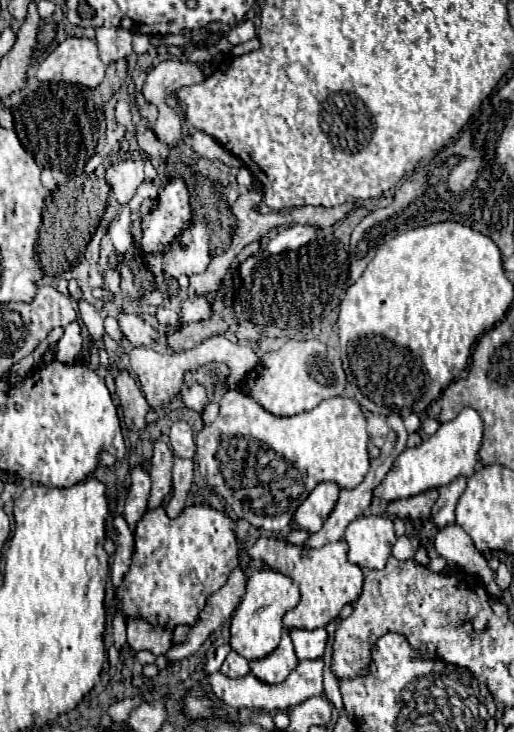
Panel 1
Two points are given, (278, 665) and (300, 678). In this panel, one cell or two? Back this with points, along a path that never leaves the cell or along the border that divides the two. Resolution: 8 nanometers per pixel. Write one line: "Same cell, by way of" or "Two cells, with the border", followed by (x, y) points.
Two cells, with the border (250, 673), (254, 674), (258, 680), (266, 682), (266, 684), (280, 684), (298, 667), (299, 661)

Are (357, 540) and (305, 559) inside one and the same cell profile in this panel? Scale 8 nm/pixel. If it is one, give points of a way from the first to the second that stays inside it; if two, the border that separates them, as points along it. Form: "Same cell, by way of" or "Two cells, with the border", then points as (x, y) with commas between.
Two cells, with the border (344, 539), (349, 546), (347, 555), (348, 560), (352, 564), (356, 564), (356, 566), (359, 566), (361, 569), (363, 569)

